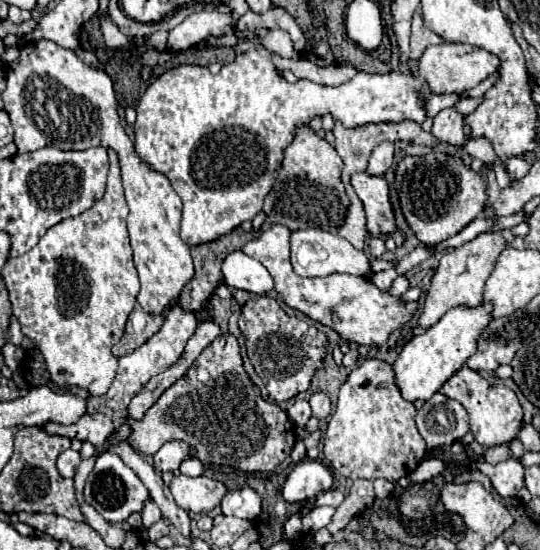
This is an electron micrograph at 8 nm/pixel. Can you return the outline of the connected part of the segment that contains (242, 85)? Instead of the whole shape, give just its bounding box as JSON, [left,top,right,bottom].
[135,28,429,246]

